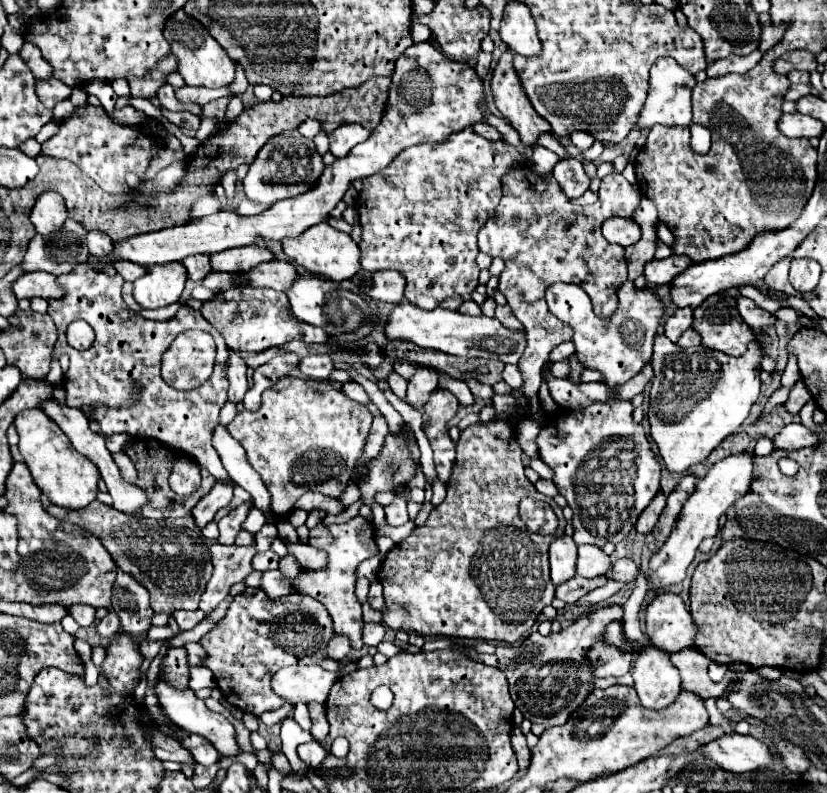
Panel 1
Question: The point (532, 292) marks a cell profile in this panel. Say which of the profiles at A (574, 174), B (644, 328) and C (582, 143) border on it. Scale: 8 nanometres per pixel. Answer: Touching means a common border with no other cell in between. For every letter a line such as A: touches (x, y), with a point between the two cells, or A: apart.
A: touches (560, 186)
B: touches (587, 298)
C: apart

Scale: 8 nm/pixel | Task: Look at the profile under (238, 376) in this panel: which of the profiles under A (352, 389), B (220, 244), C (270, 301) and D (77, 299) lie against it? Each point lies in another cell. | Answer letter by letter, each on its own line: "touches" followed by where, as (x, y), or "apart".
A: apart
B: apart
C: touches (236, 351)
D: touches (226, 376)

